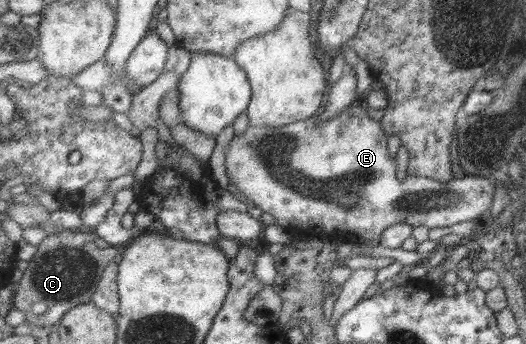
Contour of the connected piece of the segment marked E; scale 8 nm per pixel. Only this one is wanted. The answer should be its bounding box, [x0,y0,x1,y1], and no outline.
[226,102,494,246]

